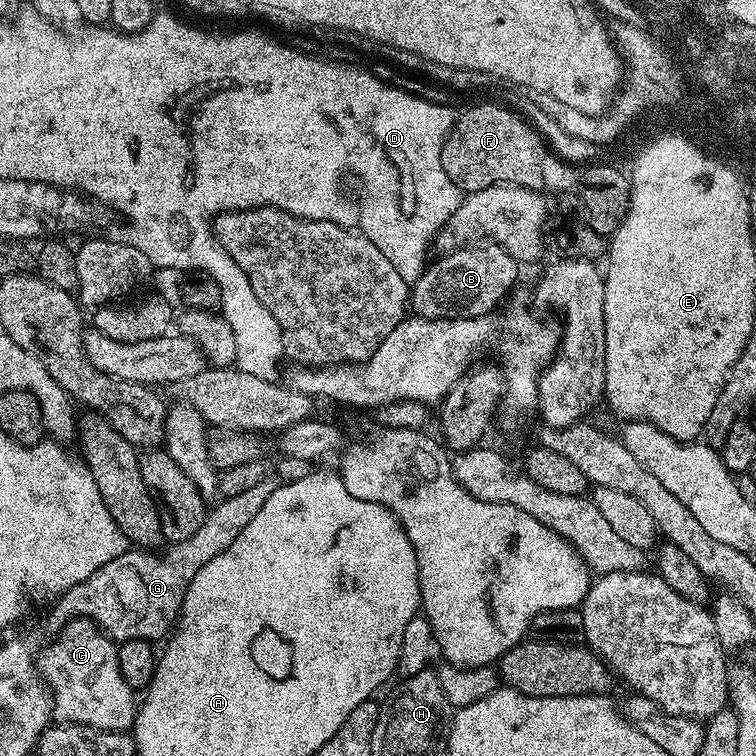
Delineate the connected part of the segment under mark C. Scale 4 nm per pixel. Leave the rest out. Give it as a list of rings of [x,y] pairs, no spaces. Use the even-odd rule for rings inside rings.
[[[87,618],[69,620],[59,629],[55,639],[49,648],[39,649],[37,657],[41,677],[52,694],[53,717],[66,724],[89,724],[97,730],[128,732],[136,722],[138,696],[126,678],[122,678],[122,670],[118,670],[117,641],[104,635],[101,628]]]

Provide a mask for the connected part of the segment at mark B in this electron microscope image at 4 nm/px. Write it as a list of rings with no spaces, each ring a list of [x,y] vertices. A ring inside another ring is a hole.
[[[491,242],[483,246],[457,246],[453,252],[443,253],[436,259],[440,260],[433,259],[410,288],[411,311],[423,320],[486,316],[497,307],[496,303],[511,290],[516,280],[518,261]]]

